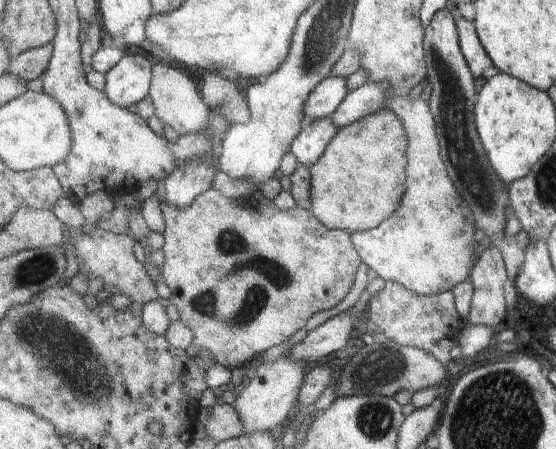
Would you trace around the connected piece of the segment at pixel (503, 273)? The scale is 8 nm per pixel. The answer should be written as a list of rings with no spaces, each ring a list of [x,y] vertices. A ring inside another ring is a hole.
[[[487,247],[473,267],[473,312],[469,322],[474,325],[485,325],[496,329],[503,325],[507,307],[503,286],[507,280],[507,271],[501,253],[501,248]]]

